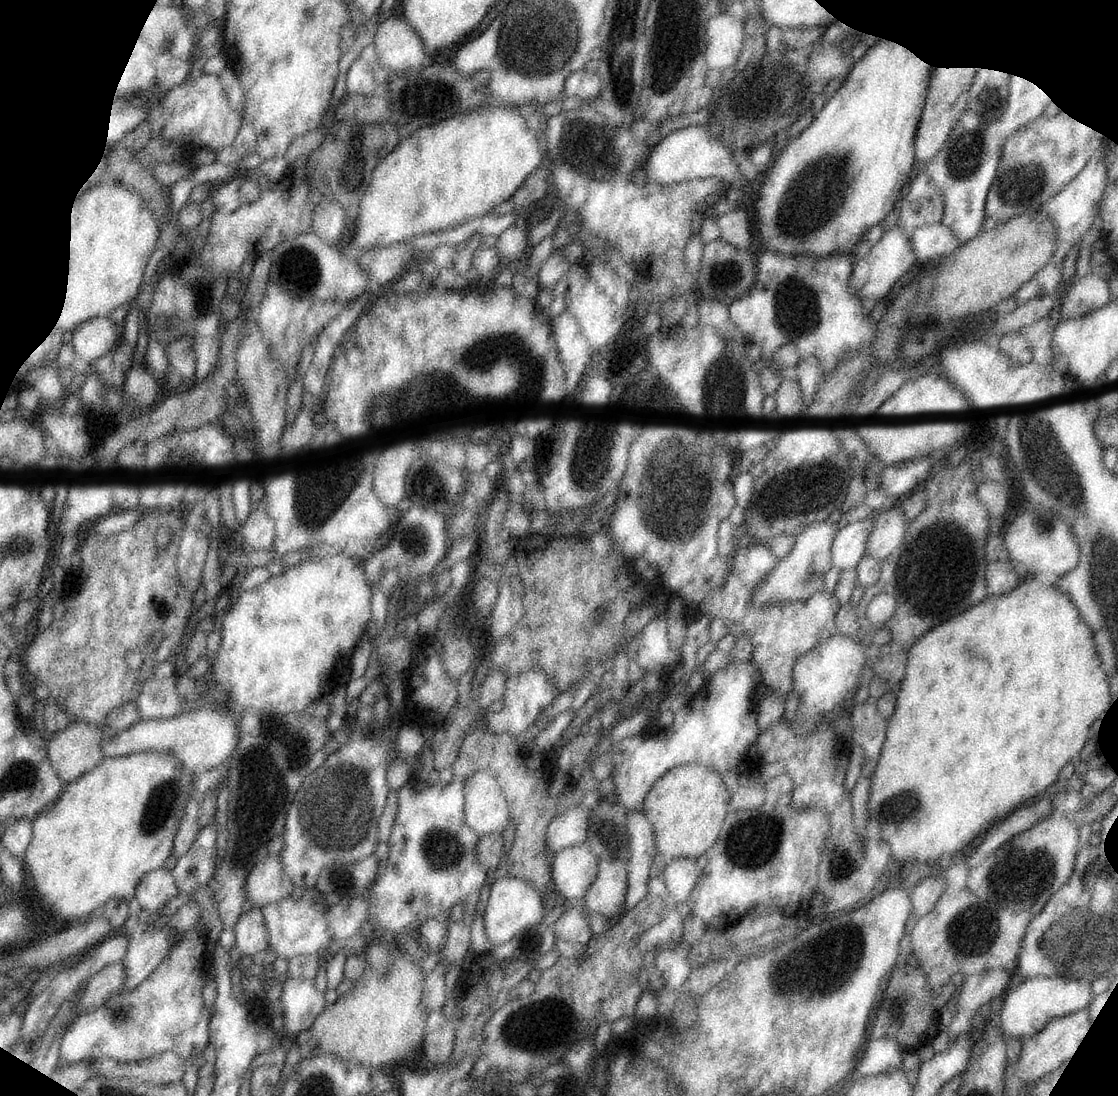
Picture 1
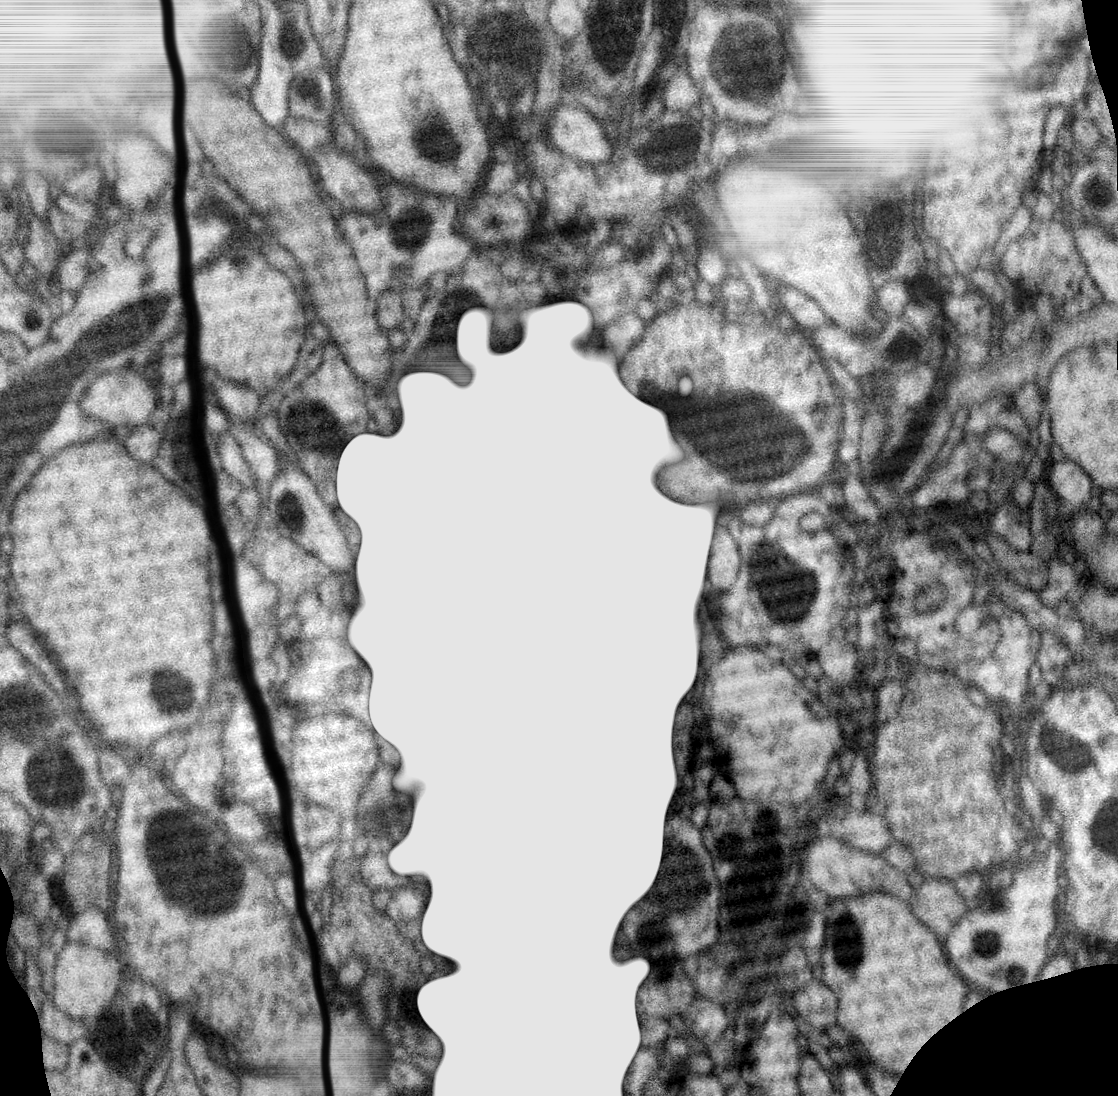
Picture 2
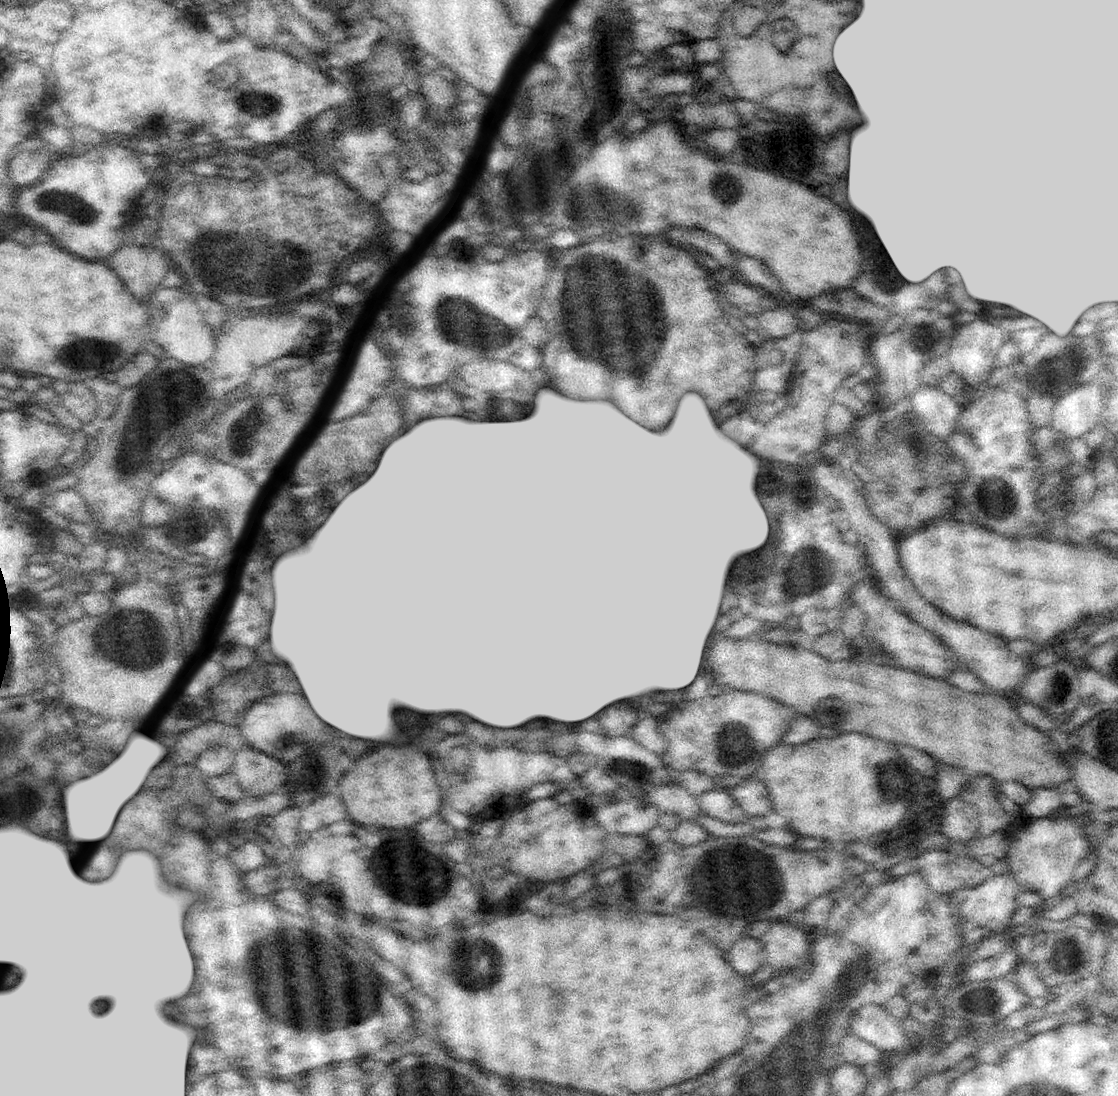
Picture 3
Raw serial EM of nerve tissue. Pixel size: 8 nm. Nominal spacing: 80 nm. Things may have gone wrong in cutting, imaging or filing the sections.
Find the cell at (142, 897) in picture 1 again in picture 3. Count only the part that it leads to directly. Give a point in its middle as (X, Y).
(80, 402)

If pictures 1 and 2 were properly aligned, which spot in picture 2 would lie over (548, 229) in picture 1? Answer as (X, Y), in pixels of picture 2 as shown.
(677, 235)

